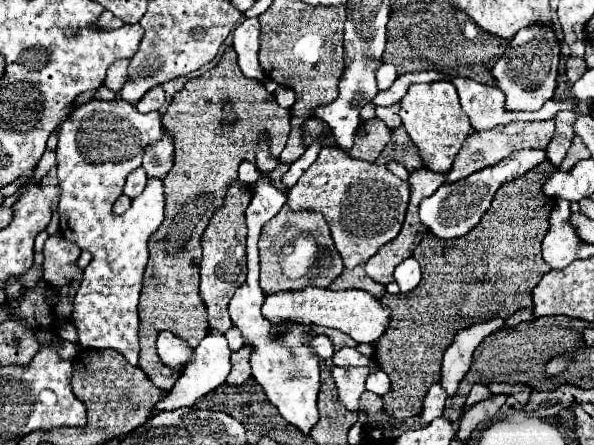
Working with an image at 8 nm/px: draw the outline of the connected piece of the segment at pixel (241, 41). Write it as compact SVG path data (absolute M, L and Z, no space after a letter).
M245 19L233 33L233 49L237 53L237 65L249 79L265 81L265 73L261 71L257 53L259 53L259 35L261 25L259 19Z

